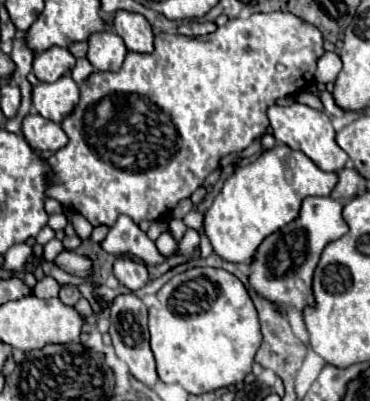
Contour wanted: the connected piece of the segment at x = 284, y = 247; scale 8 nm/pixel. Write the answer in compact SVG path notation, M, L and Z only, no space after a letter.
M333 197L305 199L301 215L293 223L289 223L289 227L283 227L281 231L269 235L269 239L265 239L265 243L261 243L261 247L257 249L257 259L251 263L251 287L259 295L265 295L265 299L275 301L279 309L295 305L299 311L303 311L307 305L313 305L311 279L319 257L331 241L341 239L349 231L349 225L345 223L341 211L343 205Z

